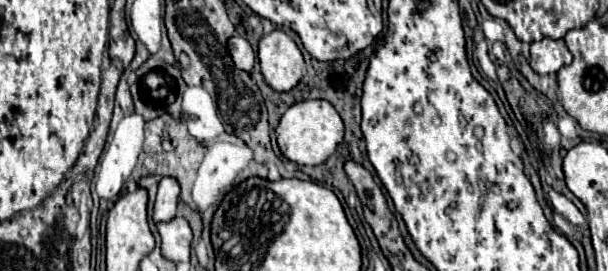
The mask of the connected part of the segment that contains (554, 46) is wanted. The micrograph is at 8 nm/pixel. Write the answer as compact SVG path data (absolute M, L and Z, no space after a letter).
M541 39L531 45L531 59L529 59L533 71L539 75L557 73L561 67L571 63L571 53L563 39Z

